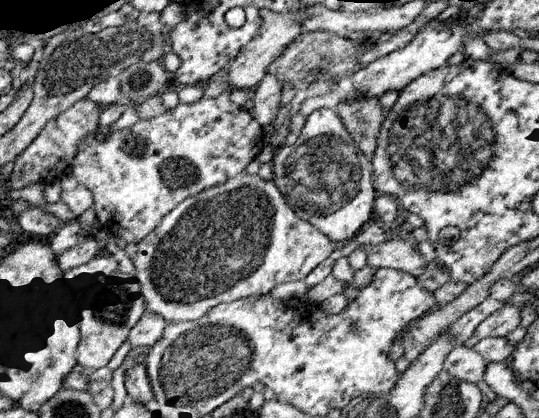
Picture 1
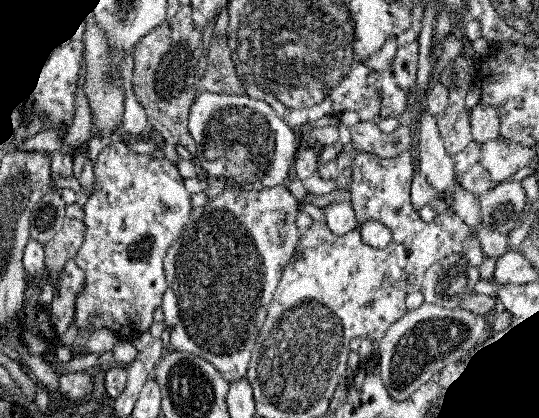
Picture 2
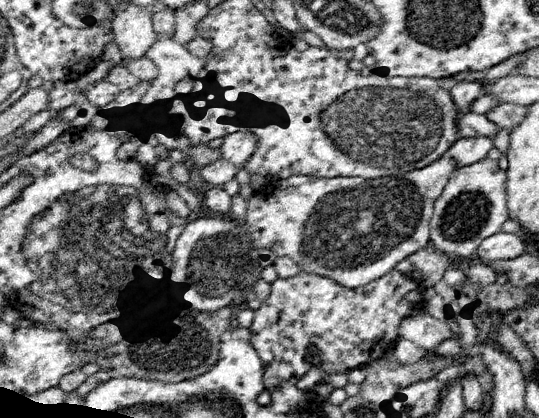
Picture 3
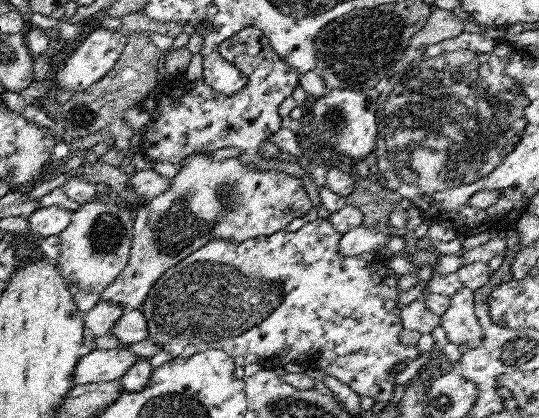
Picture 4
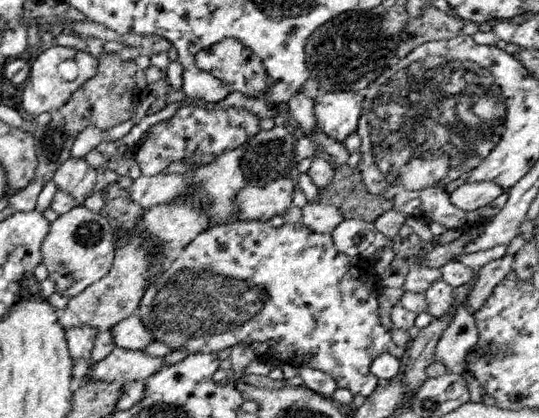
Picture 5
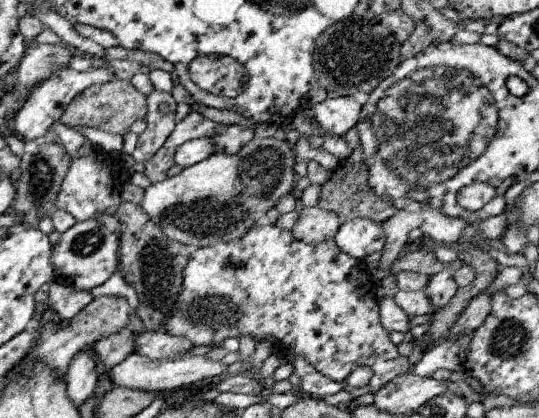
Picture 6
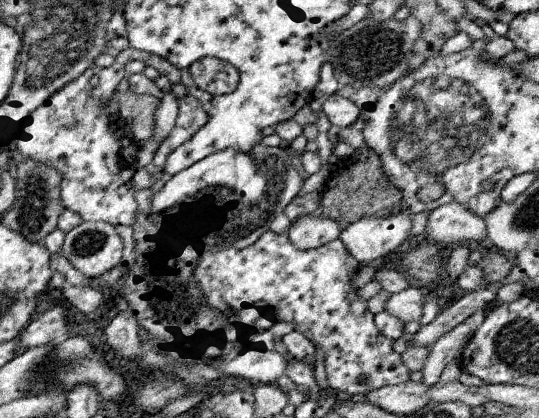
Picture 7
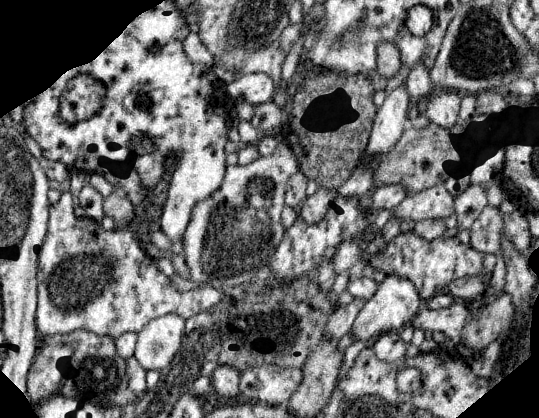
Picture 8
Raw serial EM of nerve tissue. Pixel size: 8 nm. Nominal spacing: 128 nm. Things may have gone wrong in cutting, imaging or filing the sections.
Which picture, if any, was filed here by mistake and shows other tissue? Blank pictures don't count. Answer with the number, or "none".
none

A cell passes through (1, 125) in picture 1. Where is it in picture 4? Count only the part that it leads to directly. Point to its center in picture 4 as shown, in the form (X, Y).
(49, 2)

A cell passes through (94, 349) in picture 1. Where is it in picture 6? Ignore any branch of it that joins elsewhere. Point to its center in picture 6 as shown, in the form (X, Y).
(86, 255)

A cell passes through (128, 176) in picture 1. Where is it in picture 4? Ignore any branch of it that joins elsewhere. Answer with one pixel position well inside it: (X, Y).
(199, 121)

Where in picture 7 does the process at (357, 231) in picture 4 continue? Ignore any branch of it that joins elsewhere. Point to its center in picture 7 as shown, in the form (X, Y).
(370, 239)

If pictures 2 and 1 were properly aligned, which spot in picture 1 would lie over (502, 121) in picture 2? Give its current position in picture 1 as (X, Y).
(521, 351)

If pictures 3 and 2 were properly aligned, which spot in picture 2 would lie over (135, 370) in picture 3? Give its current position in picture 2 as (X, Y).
(174, 22)

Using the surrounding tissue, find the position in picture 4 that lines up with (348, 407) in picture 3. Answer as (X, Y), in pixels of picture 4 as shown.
(169, 25)

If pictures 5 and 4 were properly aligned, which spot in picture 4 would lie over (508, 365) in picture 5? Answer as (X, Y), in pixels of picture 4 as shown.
(524, 366)

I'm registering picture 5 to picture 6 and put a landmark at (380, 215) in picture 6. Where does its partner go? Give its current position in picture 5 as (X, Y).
(382, 211)

